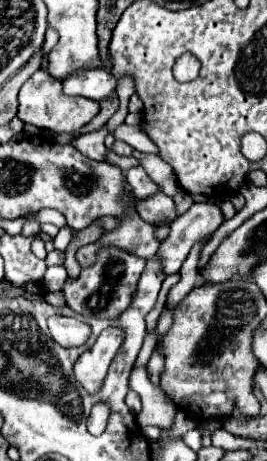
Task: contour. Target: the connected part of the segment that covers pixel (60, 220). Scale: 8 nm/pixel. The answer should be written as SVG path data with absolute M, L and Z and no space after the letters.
M40 210L40 214L34 214L34 218L38 222L50 222L50 224L54 224L58 228L66 226L66 218L58 210Z

